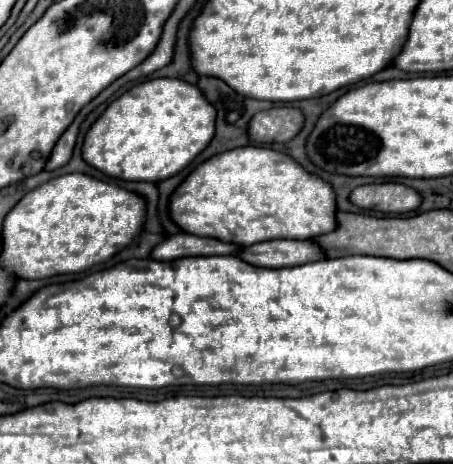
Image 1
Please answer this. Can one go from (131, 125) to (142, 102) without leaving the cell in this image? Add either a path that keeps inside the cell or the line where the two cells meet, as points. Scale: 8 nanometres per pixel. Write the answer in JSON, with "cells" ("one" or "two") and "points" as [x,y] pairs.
{"cells":"one","points":[[131,120]]}

